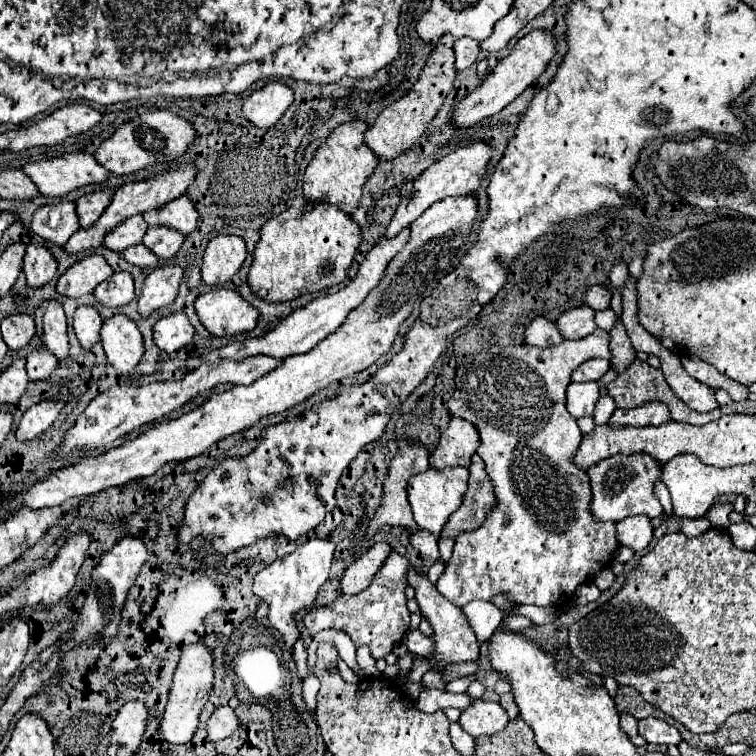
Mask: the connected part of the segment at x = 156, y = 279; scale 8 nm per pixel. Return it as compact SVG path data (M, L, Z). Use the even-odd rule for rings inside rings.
M170 264L150 272L138 300L140 316L148 318L154 310L170 306L178 296L178 286L182 276L184 276L184 270L180 266L170 266Z

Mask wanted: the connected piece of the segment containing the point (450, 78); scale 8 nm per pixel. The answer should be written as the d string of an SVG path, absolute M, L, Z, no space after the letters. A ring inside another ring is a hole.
M450 34L442 36L436 48L432 50L430 58L426 60L418 82L412 86L412 90L394 102L392 106L384 108L384 112L378 116L378 120L370 126L370 130L364 134L366 146L382 160L394 160L396 156L402 156L420 140L420 136L426 132L428 124L436 118L438 110L442 108L444 100L454 88L454 78L456 78L456 66L454 66L454 50L452 50L454 38Z

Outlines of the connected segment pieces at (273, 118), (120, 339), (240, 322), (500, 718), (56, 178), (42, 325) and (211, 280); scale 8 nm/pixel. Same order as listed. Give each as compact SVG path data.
M270 82L262 90L252 92L244 100L244 118L256 124L258 128L270 128L274 126L286 108L294 102L294 92L280 82Z
M116 314L102 324L100 336L106 358L116 372L126 376L140 364L144 356L144 344L142 334L132 320Z
M214 290L194 302L196 314L214 336L234 336L256 328L260 312L250 306L236 290Z
M476 700L476 704L462 712L460 724L472 738L480 738L504 730L508 724L508 714L498 702Z
M64 154L60 158L26 164L22 170L50 198L62 198L82 186L102 186L110 178L110 172L90 154Z
M44 302L34 314L34 322L42 344L58 358L58 362L64 362L70 356L70 342L66 336L66 316L60 302Z
M240 236L212 238L204 250L202 280L210 286L232 280L246 260L246 254L246 242Z

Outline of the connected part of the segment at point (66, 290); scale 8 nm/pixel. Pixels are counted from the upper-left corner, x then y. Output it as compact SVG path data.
M92 254L68 268L56 282L56 292L68 298L78 298L90 294L100 282L110 278L114 270L100 254Z

